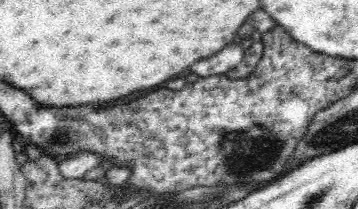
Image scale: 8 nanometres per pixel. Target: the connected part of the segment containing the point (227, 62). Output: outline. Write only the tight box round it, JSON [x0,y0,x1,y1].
[189,41,244,78]

